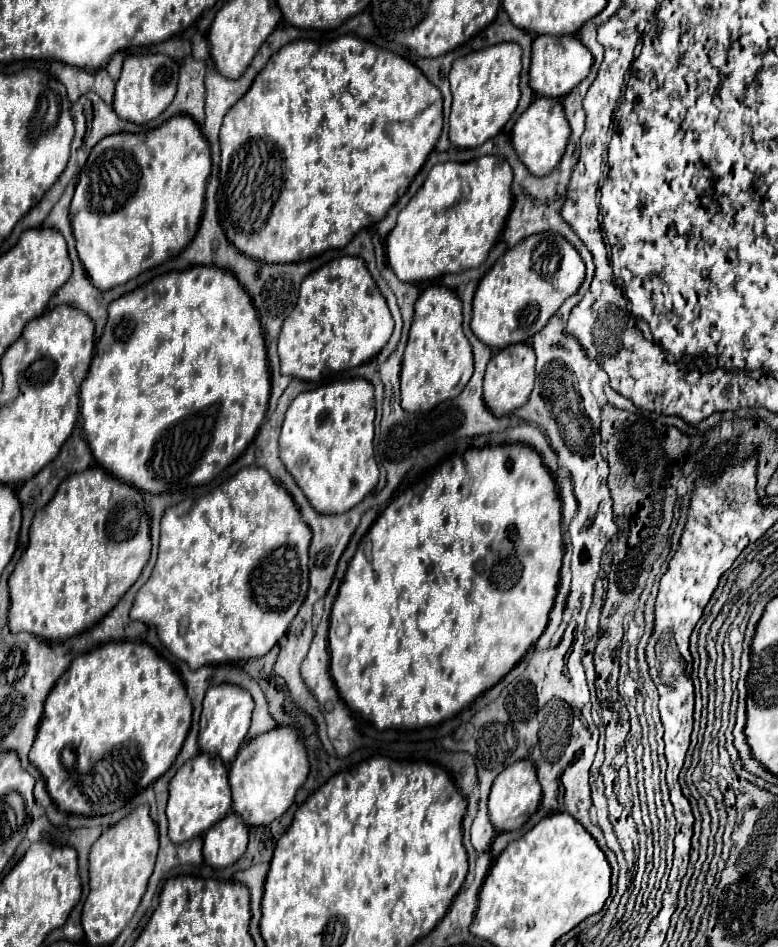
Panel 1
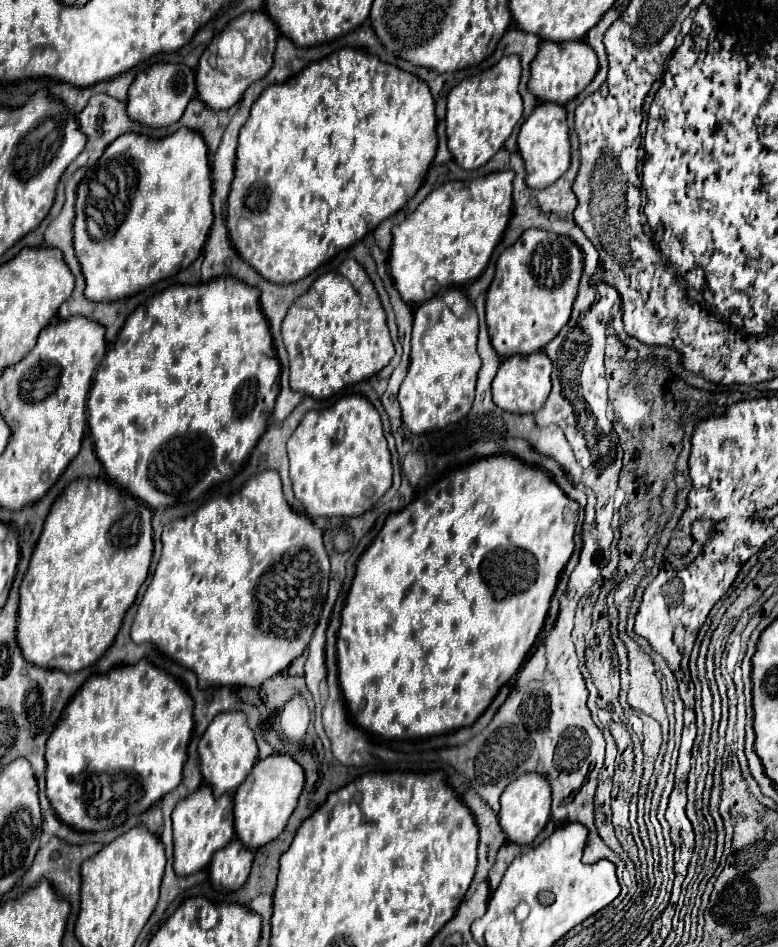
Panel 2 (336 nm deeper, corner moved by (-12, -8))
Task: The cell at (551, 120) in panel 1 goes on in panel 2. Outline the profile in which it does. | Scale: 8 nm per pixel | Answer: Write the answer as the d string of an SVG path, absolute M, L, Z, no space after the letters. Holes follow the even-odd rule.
M541 102L535 106L531 116L525 120L525 124L519 130L517 146L519 154L527 168L527 186L535 190L543 190L557 182L569 168L571 156L569 156L569 128L567 128L567 114L561 104L553 102Z

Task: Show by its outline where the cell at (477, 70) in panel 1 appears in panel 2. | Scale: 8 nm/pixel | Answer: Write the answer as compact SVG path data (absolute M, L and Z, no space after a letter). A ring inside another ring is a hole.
M505 56L489 70L463 80L447 96L447 138L455 162L465 170L485 166L505 144L523 114L519 94L521 62L519 56Z

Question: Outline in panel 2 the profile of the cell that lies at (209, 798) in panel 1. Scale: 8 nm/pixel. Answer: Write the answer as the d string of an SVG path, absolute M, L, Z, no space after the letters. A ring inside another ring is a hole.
M203 784L193 792L193 796L187 796L177 804L173 810L173 842L175 842L175 872L177 876L193 874L201 868L205 868L217 852L217 848L223 848L229 840L235 836L233 826L233 800L229 794L215 796L209 784Z

